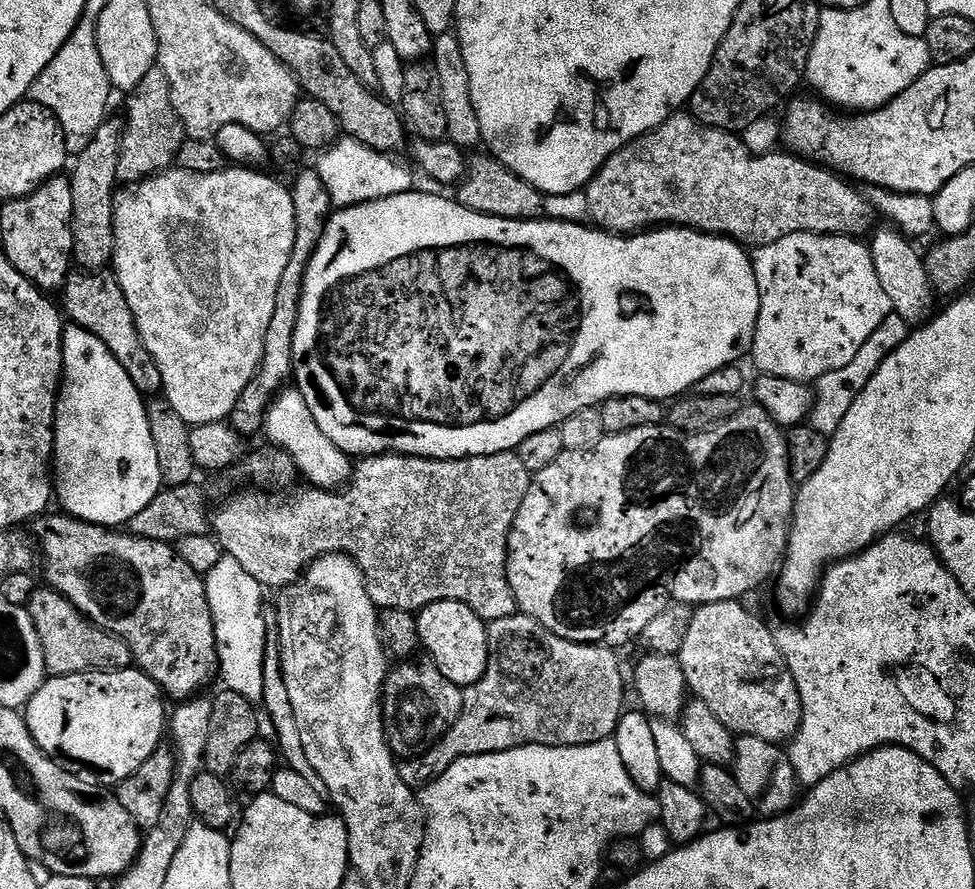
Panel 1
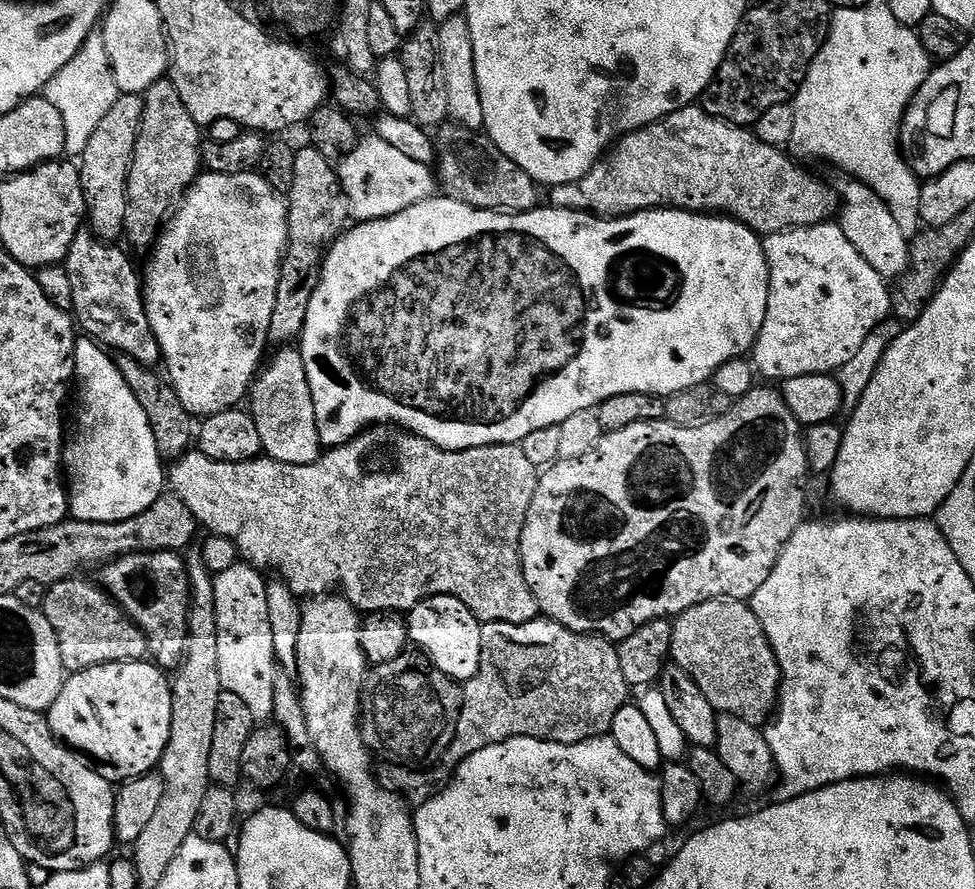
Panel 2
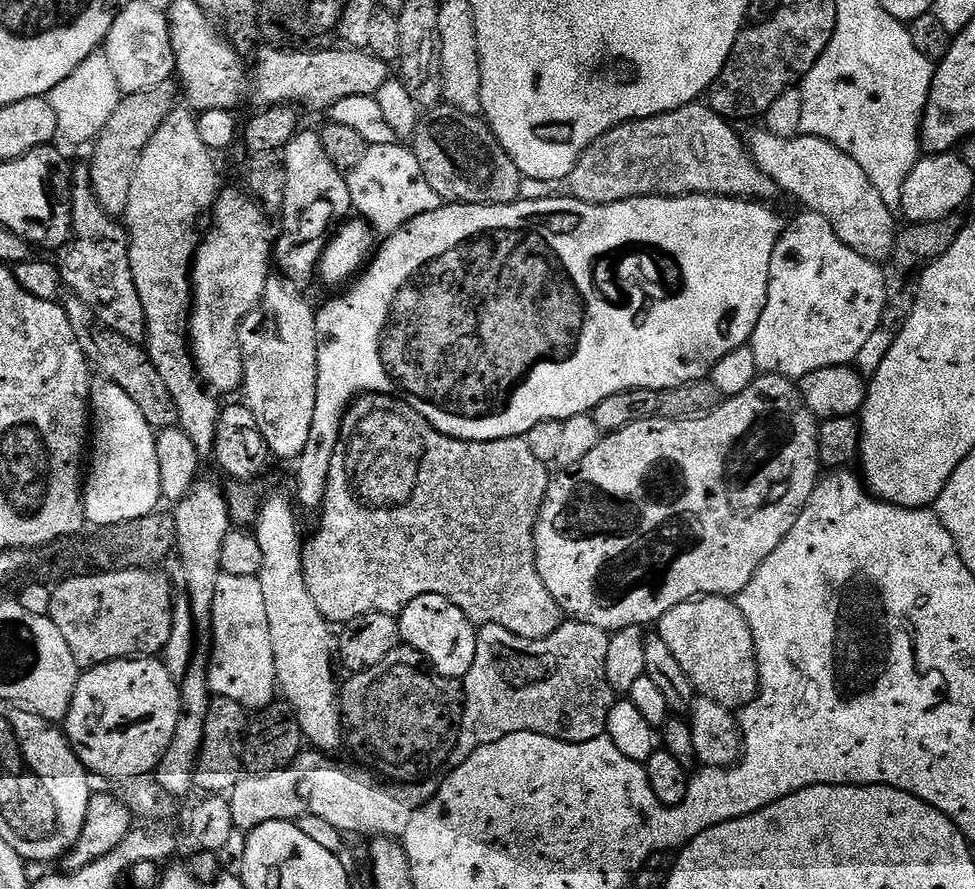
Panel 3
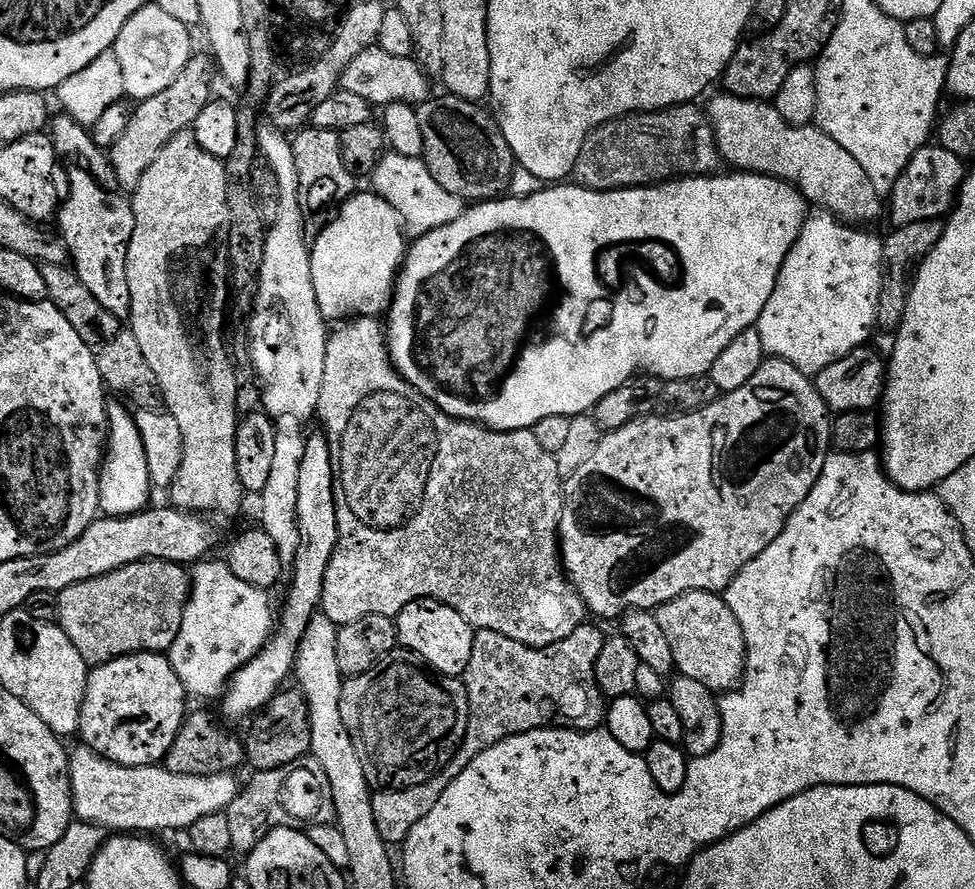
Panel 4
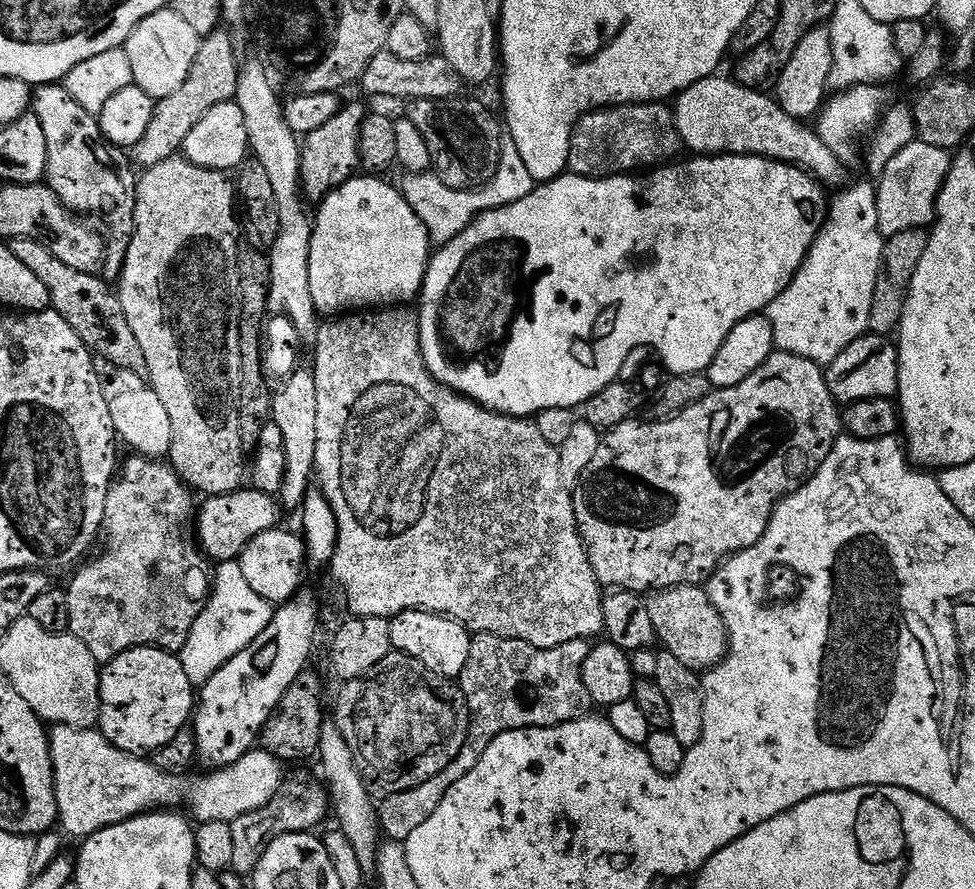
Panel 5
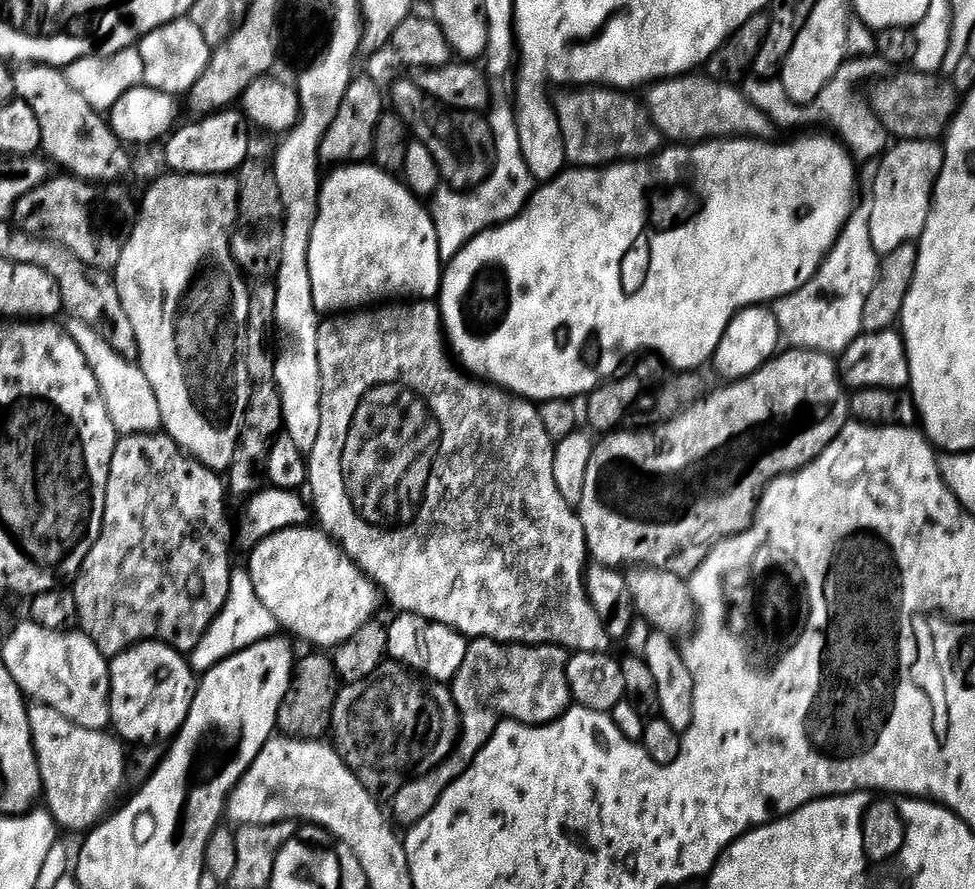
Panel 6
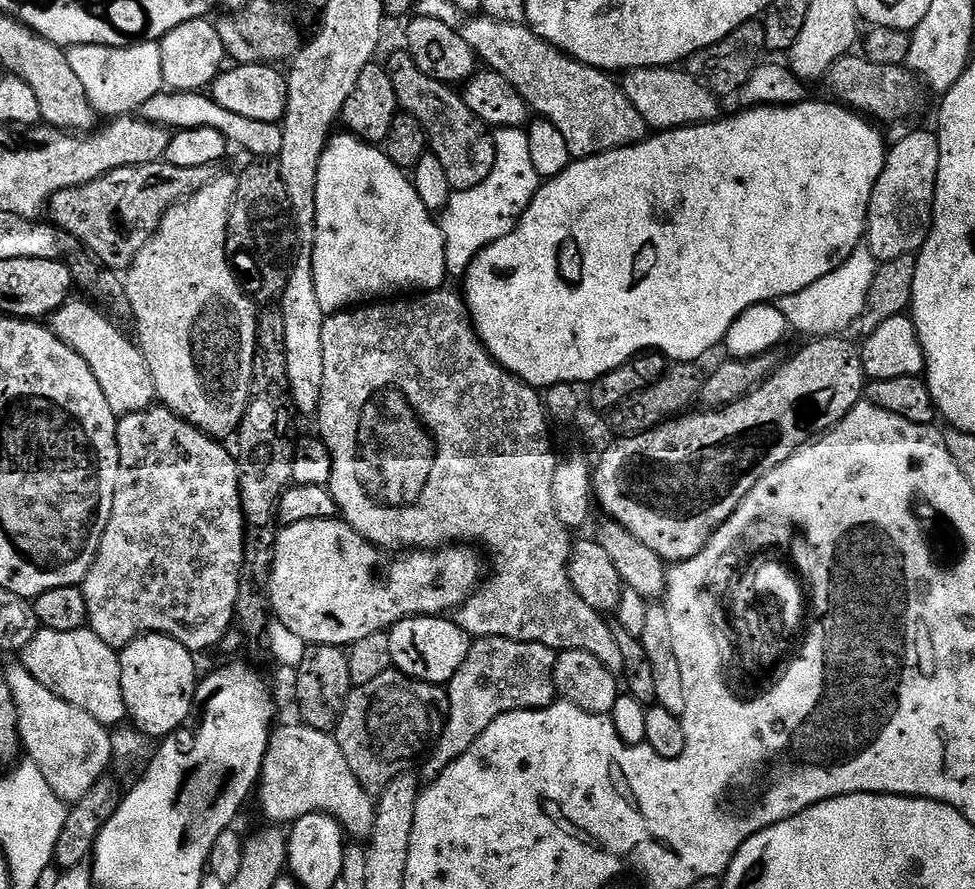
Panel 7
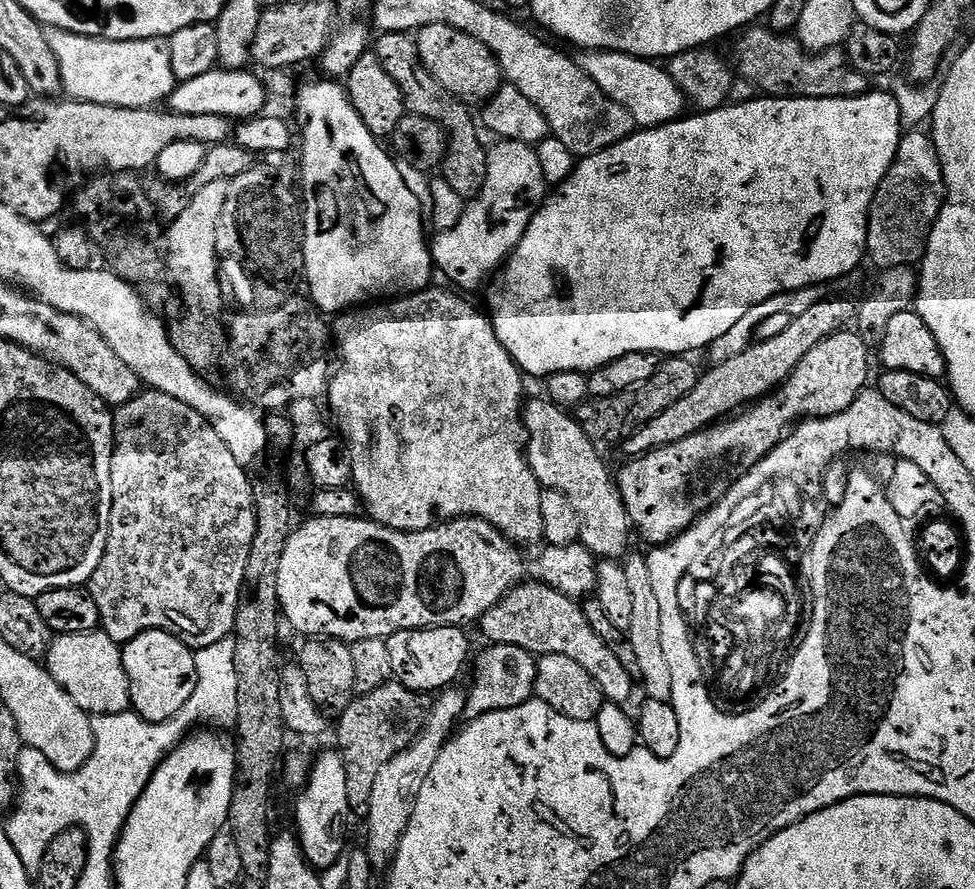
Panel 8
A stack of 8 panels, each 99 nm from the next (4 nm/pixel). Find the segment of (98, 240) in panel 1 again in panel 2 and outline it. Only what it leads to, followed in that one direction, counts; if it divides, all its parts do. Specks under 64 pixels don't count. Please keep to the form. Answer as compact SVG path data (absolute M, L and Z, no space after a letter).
M143 95L119 96L110 106L106 118L95 128L86 150L78 158L82 190L86 198L87 227L100 240L116 242L125 235L126 206L128 205L128 175L134 158L134 146L142 126L144 114Z

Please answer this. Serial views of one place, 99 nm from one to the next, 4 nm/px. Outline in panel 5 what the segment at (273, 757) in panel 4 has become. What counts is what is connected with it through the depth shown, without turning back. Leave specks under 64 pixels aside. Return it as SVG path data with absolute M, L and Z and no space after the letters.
M306 670L294 678L290 690L282 694L282 702L272 711L272 717L266 722L260 733L259 743L263 751L276 757L281 762L304 760L307 756L315 757L320 751L324 716L324 692L320 689L320 676L313 670Z

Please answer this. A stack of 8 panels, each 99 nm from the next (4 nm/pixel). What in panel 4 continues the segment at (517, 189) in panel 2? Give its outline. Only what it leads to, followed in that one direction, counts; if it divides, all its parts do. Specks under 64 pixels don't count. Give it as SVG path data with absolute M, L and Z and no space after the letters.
M447 94L438 96L416 108L418 126L422 126L422 159L435 182L462 201L469 196L476 196L472 198L480 202L503 197L518 165L493 113L483 112L481 105L471 100Z

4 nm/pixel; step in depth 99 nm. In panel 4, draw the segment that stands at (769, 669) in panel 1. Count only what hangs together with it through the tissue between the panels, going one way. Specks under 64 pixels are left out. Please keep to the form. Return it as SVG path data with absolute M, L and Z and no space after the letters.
M690 591L672 599L670 603L663 604L655 609L654 615L658 620L665 637L672 648L674 667L679 675L686 676L716 694L733 691L744 677L745 668L745 636L738 620L734 618L733 611L719 593L708 591Z

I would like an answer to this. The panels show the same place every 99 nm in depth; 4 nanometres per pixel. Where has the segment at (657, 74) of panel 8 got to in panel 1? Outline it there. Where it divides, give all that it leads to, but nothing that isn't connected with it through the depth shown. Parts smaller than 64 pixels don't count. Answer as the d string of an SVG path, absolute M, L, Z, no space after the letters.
M885 227L880 233L877 231L870 240L874 270L878 270L878 282L882 282L882 290L886 290L890 298L893 313L908 321L909 325L916 326L927 321L934 312L932 309L934 293L924 265L924 256L916 253L917 245L909 237L891 227Z

